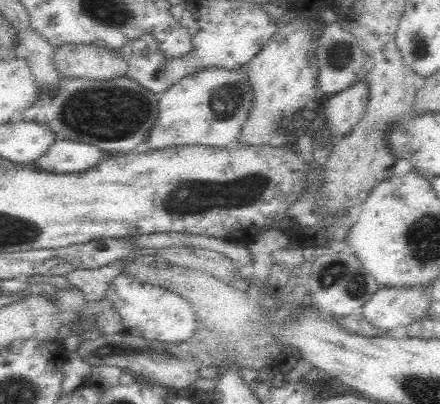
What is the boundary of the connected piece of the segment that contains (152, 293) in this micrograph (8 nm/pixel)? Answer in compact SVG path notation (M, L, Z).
M122 272L108 286L105 298L121 315L124 334L141 337L146 341L180 345L194 335L196 314L192 304L184 296L166 287L142 283Z

